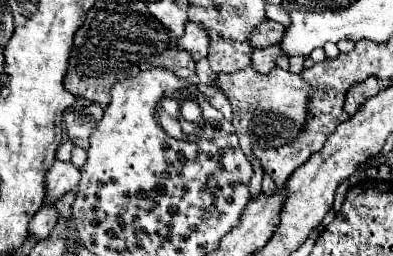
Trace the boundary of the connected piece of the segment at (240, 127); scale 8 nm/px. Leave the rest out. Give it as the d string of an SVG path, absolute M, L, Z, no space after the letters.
M253 67L241 69L241 73L221 73L217 75L217 83L227 93L231 105L233 105L233 125L237 129L237 137L241 143L243 153L249 157L255 173L251 177L249 191L255 197L255 193L261 193L261 167L259 159L255 159L253 149L277 149L281 145L291 143L303 129L305 121L309 117L309 103L315 93L315 89L299 75L291 71L283 71L281 67L273 67L269 73L259 73Z

